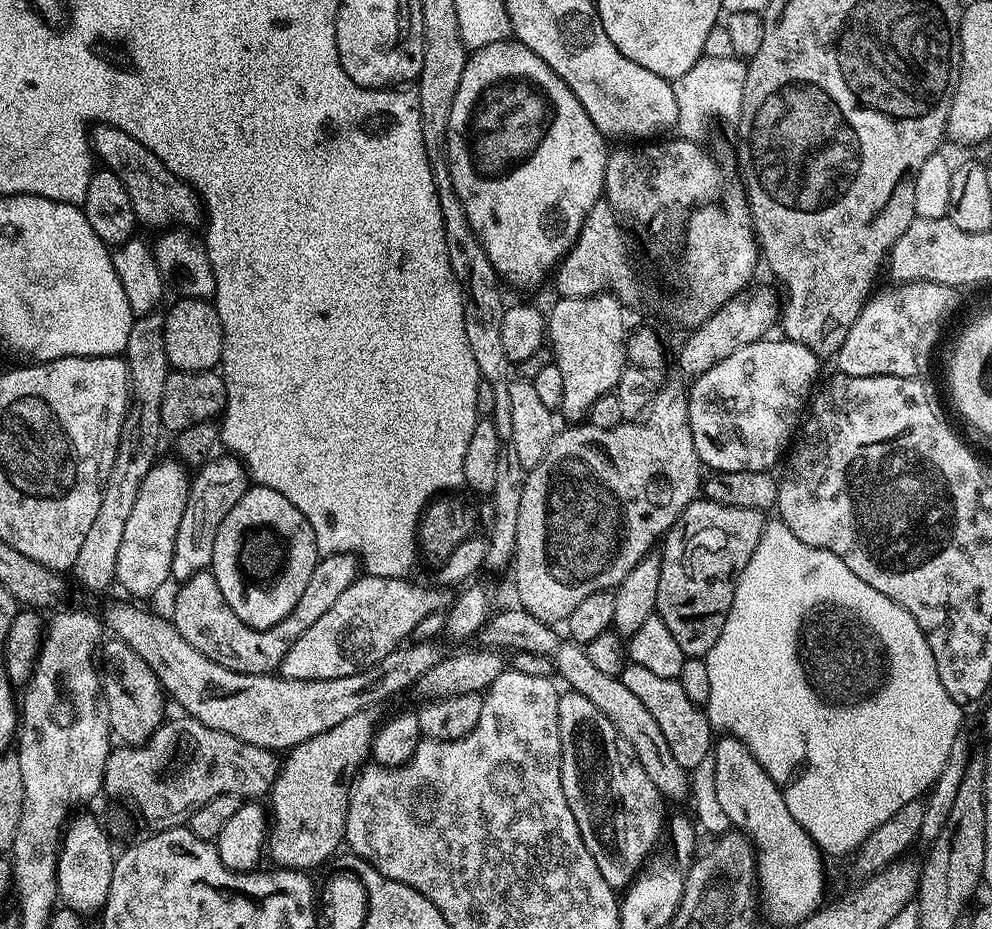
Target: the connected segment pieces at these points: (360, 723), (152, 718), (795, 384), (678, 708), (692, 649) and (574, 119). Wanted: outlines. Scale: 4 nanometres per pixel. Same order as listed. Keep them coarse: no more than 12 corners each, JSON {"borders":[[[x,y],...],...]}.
{"borders":[[[371,711],[283,757],[266,856],[313,870],[345,843],[344,775],[369,757]],[[126,642],[99,645],[100,689],[125,745],[166,720],[158,678]],[[756,340],[691,381],[694,450],[712,472],[789,451],[821,361]],[[631,662],[619,678],[650,710],[691,770],[711,753],[714,729],[679,679]],[[697,498],[663,537],[655,615],[685,657],[718,642],[764,533]],[[515,38],[475,49],[450,178],[528,288],[602,199],[610,151]]]}

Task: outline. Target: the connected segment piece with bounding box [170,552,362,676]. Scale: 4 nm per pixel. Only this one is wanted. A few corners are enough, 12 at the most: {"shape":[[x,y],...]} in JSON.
{"shape":[[351,552],[317,559],[298,606],[251,628],[211,571],[183,581],[172,625],[218,666],[272,674],[361,575]]}

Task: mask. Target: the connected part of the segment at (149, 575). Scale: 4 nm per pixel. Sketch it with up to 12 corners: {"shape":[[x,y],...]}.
{"shape":[[157,459],[126,518],[115,583],[169,583],[189,469]]}

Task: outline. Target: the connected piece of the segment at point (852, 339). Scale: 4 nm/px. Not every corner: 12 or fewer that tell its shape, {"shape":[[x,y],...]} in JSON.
{"shape":[[916,280],[864,305],[834,363],[919,377],[961,293]]}

